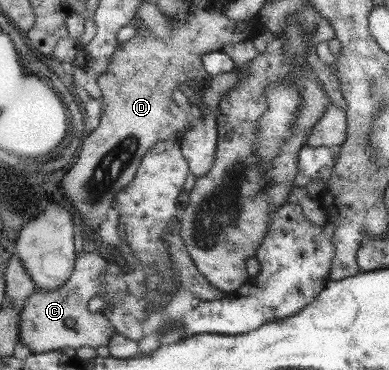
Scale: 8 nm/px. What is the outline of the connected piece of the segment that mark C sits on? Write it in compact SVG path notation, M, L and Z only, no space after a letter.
M99 249L92 252L81 252L74 261L74 270L68 282L54 290L32 292L18 307L21 325L18 326L17 339L32 354L47 351L58 351L64 347L104 347L115 329L104 318L100 310L90 312L86 307L88 301L97 295L100 289L99 275L106 269L108 260Z

